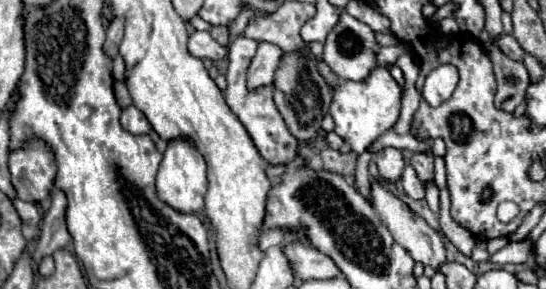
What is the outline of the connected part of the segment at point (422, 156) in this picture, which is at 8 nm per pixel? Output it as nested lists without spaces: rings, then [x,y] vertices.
[[[411,152],[409,164],[415,168],[421,182],[433,178],[433,154],[431,152]]]

